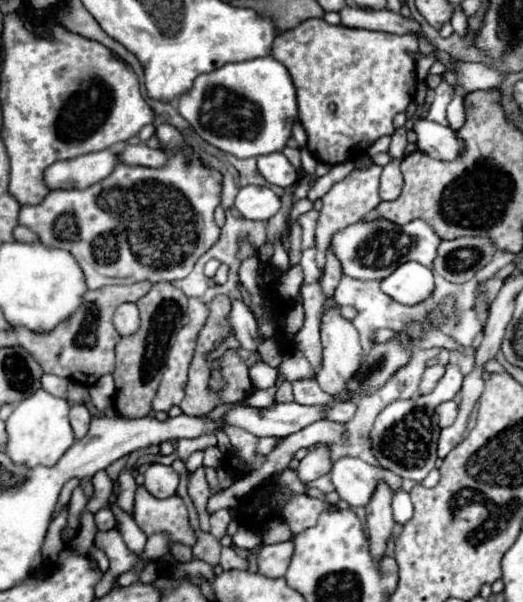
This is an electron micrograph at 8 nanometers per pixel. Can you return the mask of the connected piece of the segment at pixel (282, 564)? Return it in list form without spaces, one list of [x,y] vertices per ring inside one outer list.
[[[281,542],[271,546],[261,546],[257,554],[257,572],[267,578],[281,578],[289,568],[289,556],[293,556],[293,544]]]

